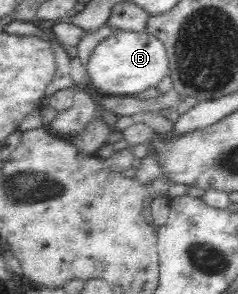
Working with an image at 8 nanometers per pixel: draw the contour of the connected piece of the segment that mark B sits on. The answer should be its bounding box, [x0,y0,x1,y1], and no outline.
[86,31,168,96]

